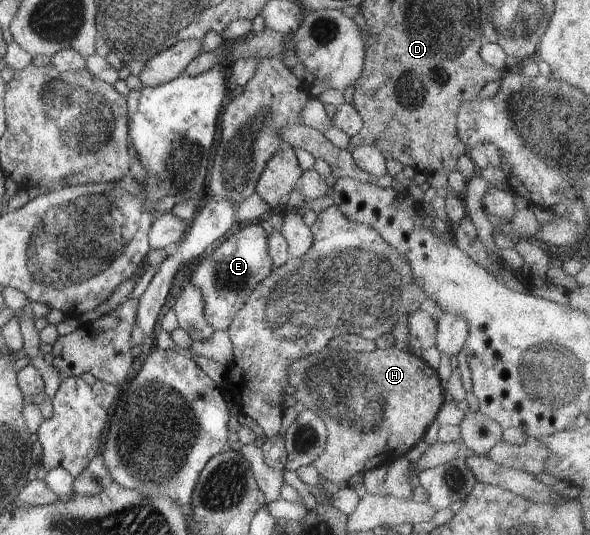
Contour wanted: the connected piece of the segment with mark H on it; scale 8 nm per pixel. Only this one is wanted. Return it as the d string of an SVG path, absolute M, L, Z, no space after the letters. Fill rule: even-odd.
M326 346L319 353L308 355L306 358L298 359L289 366L289 384L296 388L295 398L302 402L306 408L315 410L317 415L322 418L327 426L327 441L324 450L320 456L312 462L312 466L316 468L319 477L332 482L347 482L351 476L355 474L365 474L368 470L378 468L381 465L390 465L397 458L405 456L406 453L416 446L423 437L429 427L434 422L440 407L445 403L445 395L440 385L437 370L424 362L421 357L413 355L407 349L399 350L392 346L385 349L376 349L371 353L348 354L348 352L340 352Z

